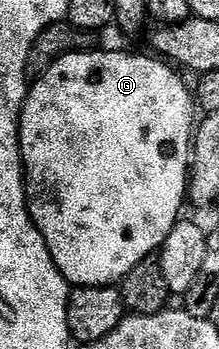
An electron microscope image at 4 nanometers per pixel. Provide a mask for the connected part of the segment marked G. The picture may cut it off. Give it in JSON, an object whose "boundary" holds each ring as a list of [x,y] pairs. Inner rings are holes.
{"boundary":[[[69,51],[59,57],[42,75],[29,84],[26,103],[18,119],[18,143],[22,147],[22,166],[26,173],[26,197],[30,215],[40,229],[50,250],[52,261],[60,269],[66,282],[74,287],[109,287],[121,284],[122,279],[140,261],[151,258],[161,248],[162,242],[172,233],[183,214],[182,202],[188,199],[188,176],[192,166],[192,140],[196,130],[196,99],[192,87],[185,83],[179,72],[169,62],[153,54],[130,55],[125,51]]]}

